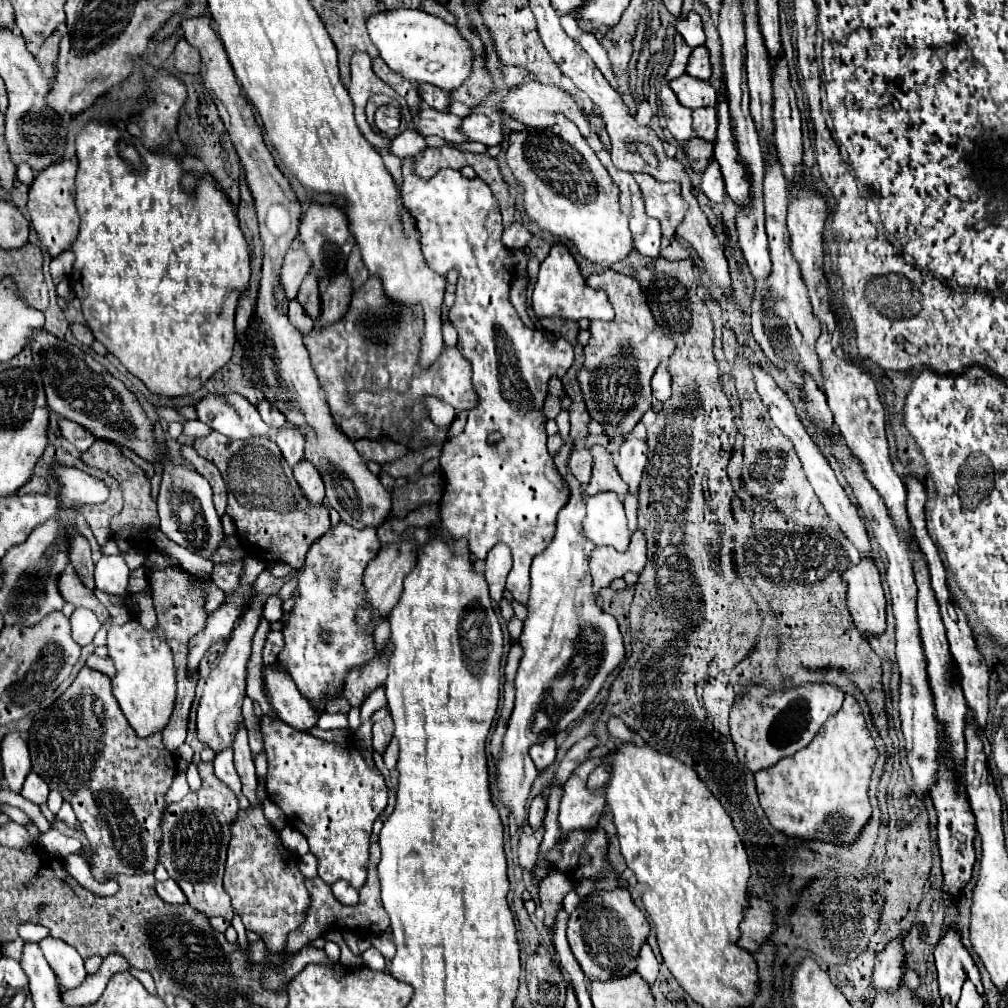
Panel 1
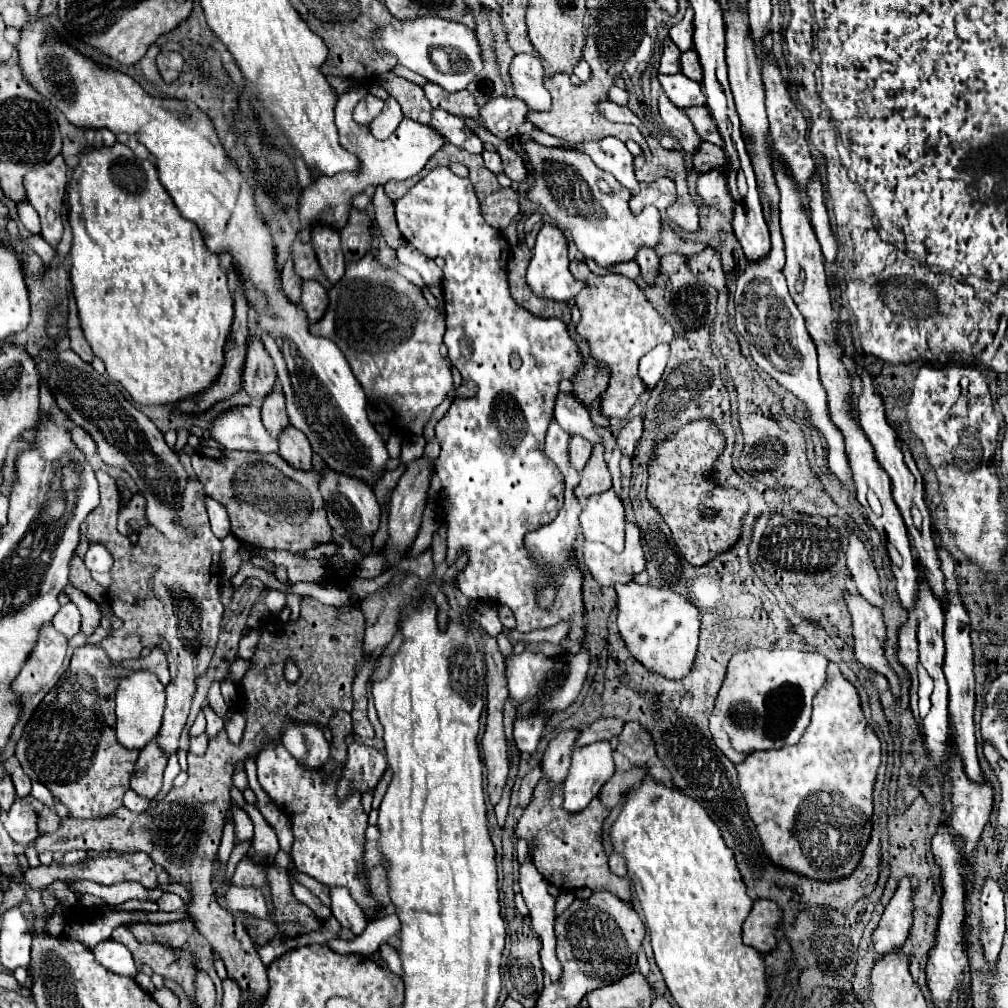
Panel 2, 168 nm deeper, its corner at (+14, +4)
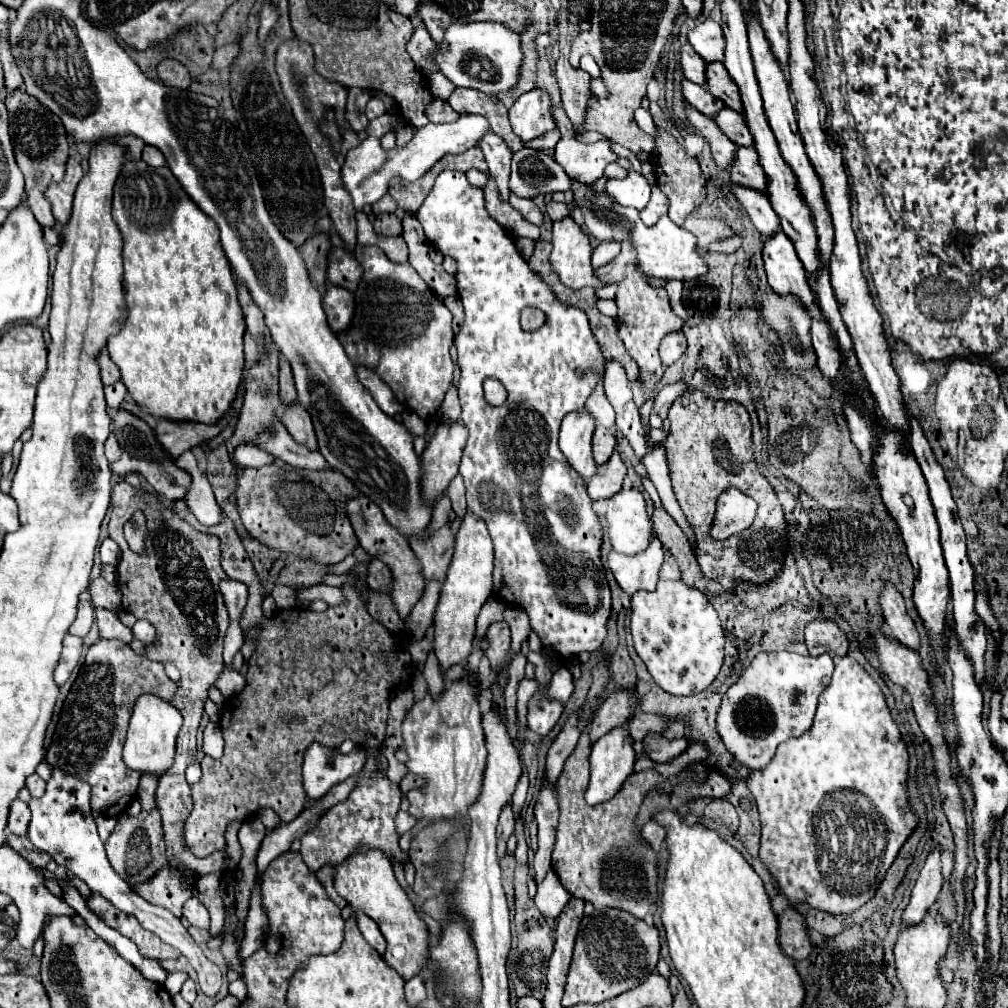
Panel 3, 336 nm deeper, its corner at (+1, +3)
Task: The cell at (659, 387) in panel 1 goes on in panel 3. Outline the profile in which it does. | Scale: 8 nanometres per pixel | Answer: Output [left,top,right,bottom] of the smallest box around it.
[660,331,686,367]

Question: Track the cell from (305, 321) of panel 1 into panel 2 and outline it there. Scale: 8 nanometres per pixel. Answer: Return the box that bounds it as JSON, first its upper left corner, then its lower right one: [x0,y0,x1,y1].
[281,260,301,304]

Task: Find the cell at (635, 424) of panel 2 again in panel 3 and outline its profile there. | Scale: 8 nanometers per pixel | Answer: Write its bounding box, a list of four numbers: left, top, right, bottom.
[654,379,686,419]

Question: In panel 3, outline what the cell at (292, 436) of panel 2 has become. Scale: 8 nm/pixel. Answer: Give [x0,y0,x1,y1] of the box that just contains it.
[282,401,318,449]

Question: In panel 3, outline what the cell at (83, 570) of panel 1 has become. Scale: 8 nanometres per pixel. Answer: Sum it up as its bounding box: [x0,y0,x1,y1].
[90,577,120,611]

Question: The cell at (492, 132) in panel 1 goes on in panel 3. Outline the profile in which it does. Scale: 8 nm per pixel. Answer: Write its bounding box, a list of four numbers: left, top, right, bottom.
[510,89,556,141]

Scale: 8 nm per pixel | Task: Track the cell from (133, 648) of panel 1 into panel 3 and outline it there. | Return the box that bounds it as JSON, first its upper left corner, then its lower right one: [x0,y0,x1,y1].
[122,695,182,777]

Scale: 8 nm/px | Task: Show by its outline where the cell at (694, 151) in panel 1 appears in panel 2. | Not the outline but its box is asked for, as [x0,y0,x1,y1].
[693,142,725,172]

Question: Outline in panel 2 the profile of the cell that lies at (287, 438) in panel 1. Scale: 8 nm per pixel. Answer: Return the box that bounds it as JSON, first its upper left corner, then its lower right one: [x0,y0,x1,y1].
[261,388,291,438]

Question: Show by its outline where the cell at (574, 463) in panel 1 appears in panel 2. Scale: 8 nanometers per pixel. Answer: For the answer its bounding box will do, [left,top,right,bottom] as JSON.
[569,436,593,472]

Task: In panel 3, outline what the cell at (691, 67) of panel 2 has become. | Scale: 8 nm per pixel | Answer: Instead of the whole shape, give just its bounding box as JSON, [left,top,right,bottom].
[706,63,742,113]

